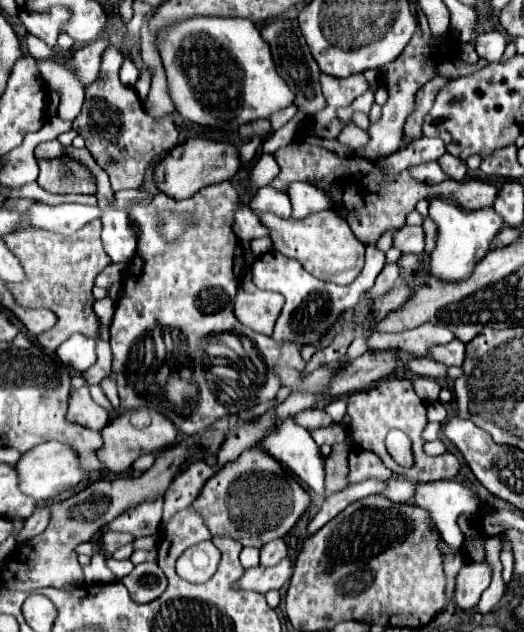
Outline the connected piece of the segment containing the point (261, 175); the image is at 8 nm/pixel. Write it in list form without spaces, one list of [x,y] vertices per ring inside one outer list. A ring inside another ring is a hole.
[[[262,155],[260,161],[256,163],[248,183],[250,183],[252,189],[254,187],[264,187],[264,185],[270,185],[278,177],[278,173],[280,173],[280,167],[274,161],[274,157],[272,155]]]

